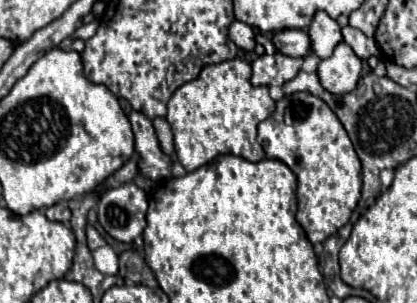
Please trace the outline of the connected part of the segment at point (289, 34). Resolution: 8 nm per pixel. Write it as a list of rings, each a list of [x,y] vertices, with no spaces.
[[[284,29],[282,33],[274,33],[274,47],[290,57],[306,57],[310,53],[310,39],[300,29]]]

